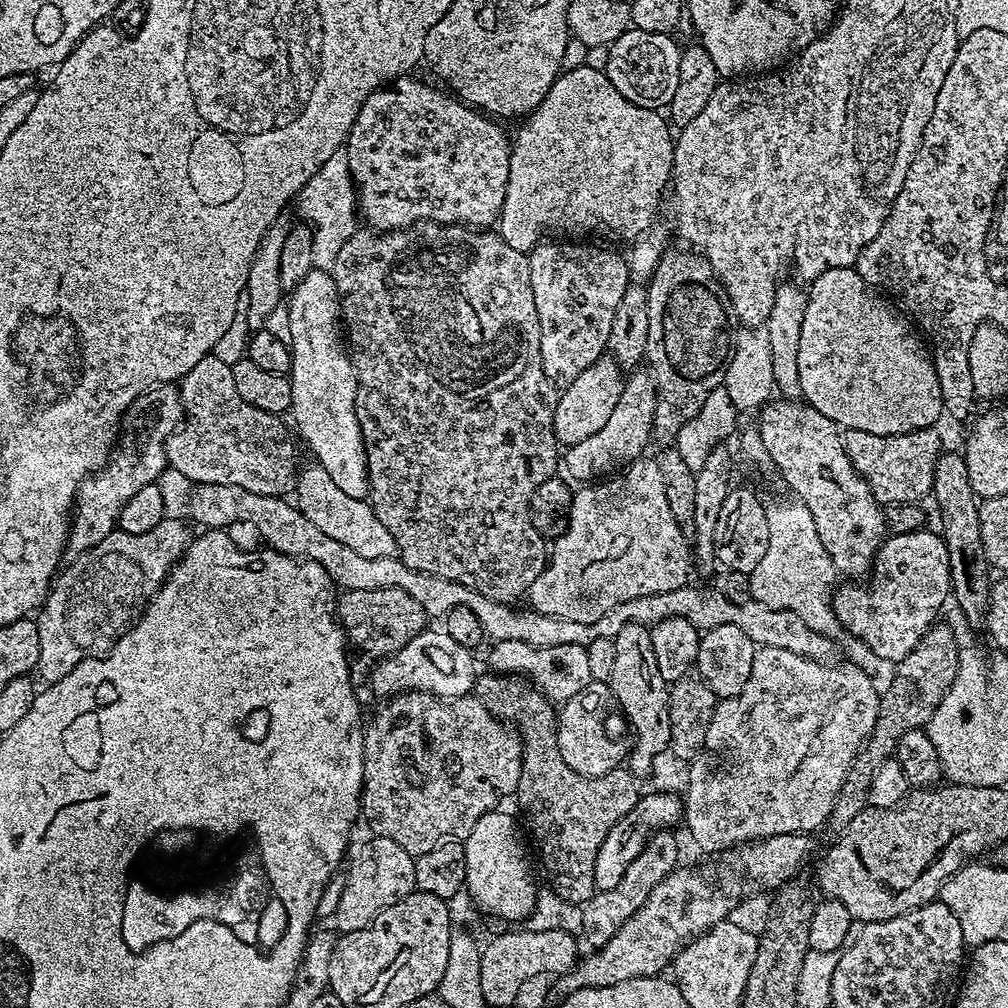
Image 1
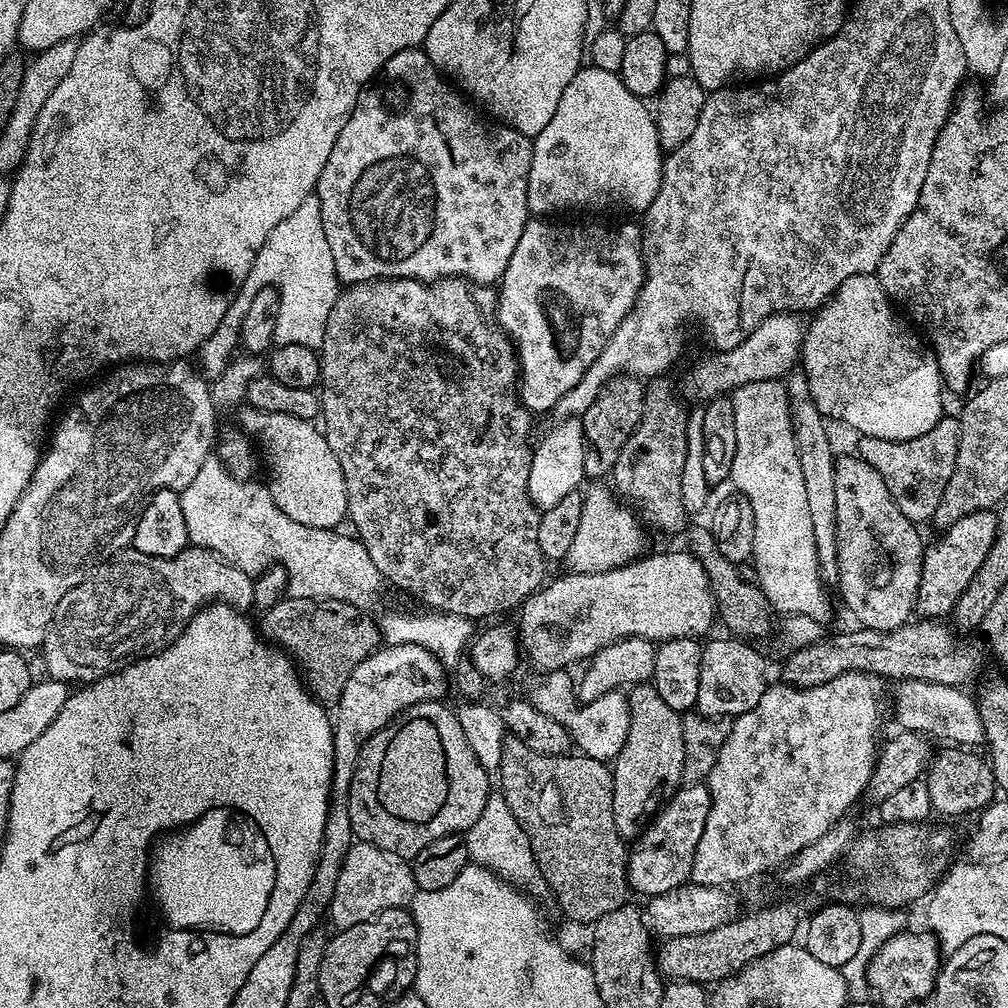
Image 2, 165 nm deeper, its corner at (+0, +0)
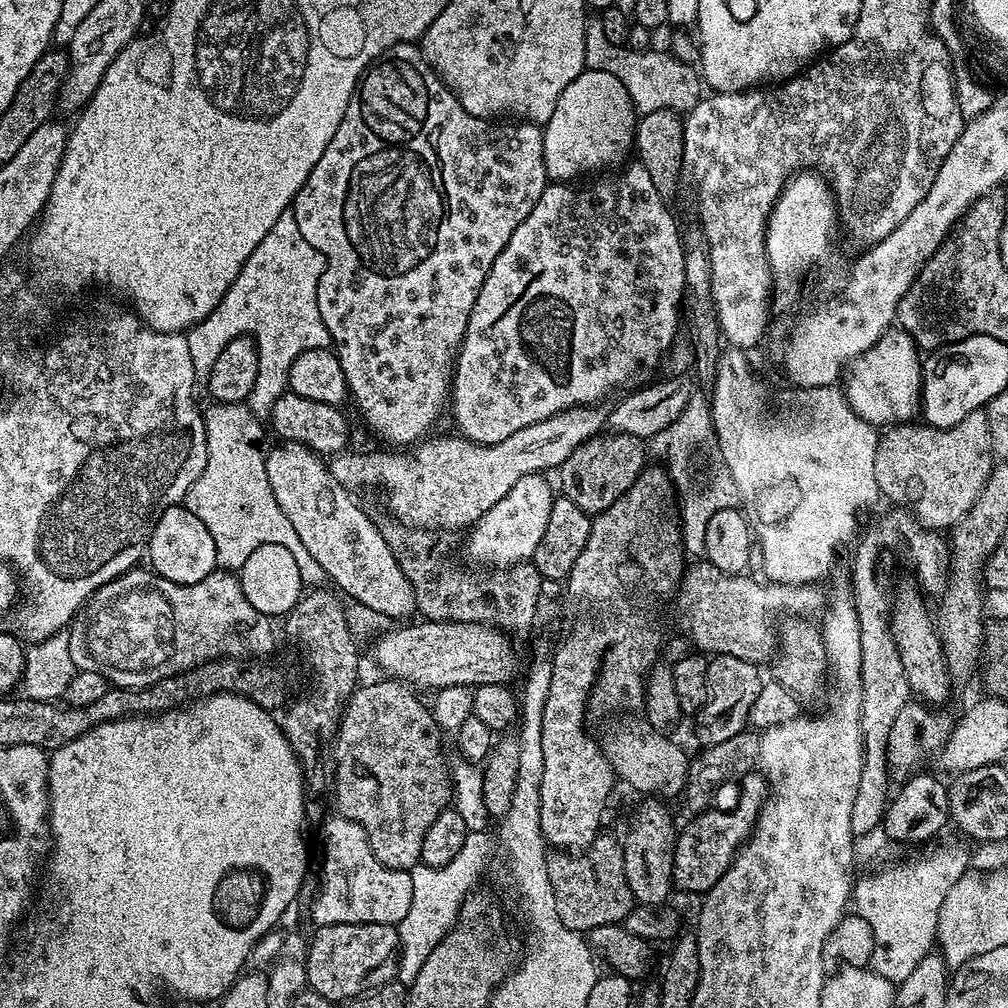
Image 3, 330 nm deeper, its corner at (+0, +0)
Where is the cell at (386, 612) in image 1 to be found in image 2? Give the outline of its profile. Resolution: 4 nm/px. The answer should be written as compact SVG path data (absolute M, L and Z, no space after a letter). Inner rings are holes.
M288 596L277 599L269 608L272 609L258 620L259 631L265 641L291 654L299 667L301 664L308 671L306 680L310 690L325 706L335 706L354 666L381 647L379 623L372 621L365 609L350 602Z

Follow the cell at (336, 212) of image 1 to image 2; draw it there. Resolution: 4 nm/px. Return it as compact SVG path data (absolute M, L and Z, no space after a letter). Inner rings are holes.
M315 195L308 196L294 214L286 214L286 218L270 230L266 242L262 242L262 250L258 250L250 274L246 274L246 282L242 282L242 290L238 290L234 302L226 310L226 318L218 322L218 330L214 330L200 347L198 371L205 380L215 380L234 359L233 353L240 343L242 318L246 310L250 310L254 294L271 287L280 293L278 322L274 326L275 343L319 349L326 330L326 318L330 318L330 310L334 310L342 285L336 277L334 254L330 254L330 242L326 242L326 230L322 230L322 210Z

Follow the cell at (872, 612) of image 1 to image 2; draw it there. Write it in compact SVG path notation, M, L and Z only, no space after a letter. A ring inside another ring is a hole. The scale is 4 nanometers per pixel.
M995 511L975 512L966 514L966 518L958 518L954 526L943 531L937 544L929 543L924 549L922 574L920 575L920 589L916 595L916 606L928 618L944 618L955 608L958 598L982 562L986 562L986 554L994 546L996 532L999 530L1000 521Z

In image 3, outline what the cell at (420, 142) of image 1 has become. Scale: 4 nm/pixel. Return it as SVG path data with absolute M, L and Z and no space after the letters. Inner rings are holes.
M415 43L390 46L382 54L378 54L378 58L368 63L368 69L360 76L356 89L352 91L346 114L342 114L342 122L338 122L338 130L334 130L334 138L330 138L330 146L326 146L326 150L322 150L322 158L314 162L314 170L310 170L310 178L302 182L302 190L298 190L290 210L298 222L302 238L306 238L306 242L310 242L310 246L314 246L314 250L324 256L324 273L318 282L318 314L322 316L331 347L342 366L351 399L356 399L356 408L360 411L361 418L368 423L369 430L378 439L388 443L385 445L412 446L433 431L432 423L439 418L443 408L445 411L446 401L450 396L454 353L464 339L464 331L468 325L470 310L474 310L478 290L482 290L482 282L486 282L490 266L494 266L494 258L502 254L502 250L510 242L510 234L514 234L526 214L534 210L538 198L542 198L542 190L547 188L549 183L544 165L543 131L537 125L527 122L493 122L483 116L470 114L460 105L455 94L438 79L432 67L424 60L424 53ZM388 264L394 266L396 272L408 270L416 264L424 268L422 278L428 278L426 282L430 284L424 288L416 288L416 294L412 294L412 300L416 302L414 308L394 306L404 304L404 300L394 296L394 272L392 268L388 270Z

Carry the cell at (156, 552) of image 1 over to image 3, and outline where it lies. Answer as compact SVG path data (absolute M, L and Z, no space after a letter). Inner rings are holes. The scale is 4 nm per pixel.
M137 566L124 572L116 579L108 584L103 584L101 588L97 588L91 596L88 597L83 608L76 614L75 620L72 621L67 629L69 638L70 658L77 670L82 672L93 672L107 680L109 685L114 688L149 688L152 684L158 683L171 676L177 676L183 672L188 672L191 668L196 668L200 664L204 664L207 660L223 660L225 658L264 658L260 656L268 656L276 648L276 636L272 633L273 621L258 610L254 610L254 606L250 606L250 602L246 602L246 594L242 594L242 586L239 579L231 571L217 570L211 572L206 578L202 578L202 582L197 584L175 584L166 578L156 575L155 572L144 566Z

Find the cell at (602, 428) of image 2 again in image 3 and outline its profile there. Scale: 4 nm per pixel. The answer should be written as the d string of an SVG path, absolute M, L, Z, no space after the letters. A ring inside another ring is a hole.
M611 430L593 436L585 444L576 447L574 454L570 454L570 458L560 464L559 491L566 498L570 498L574 506L589 514L614 506L614 502L618 502L618 498L622 498L622 494L630 490L638 474L646 467L644 444L645 441L641 437Z

